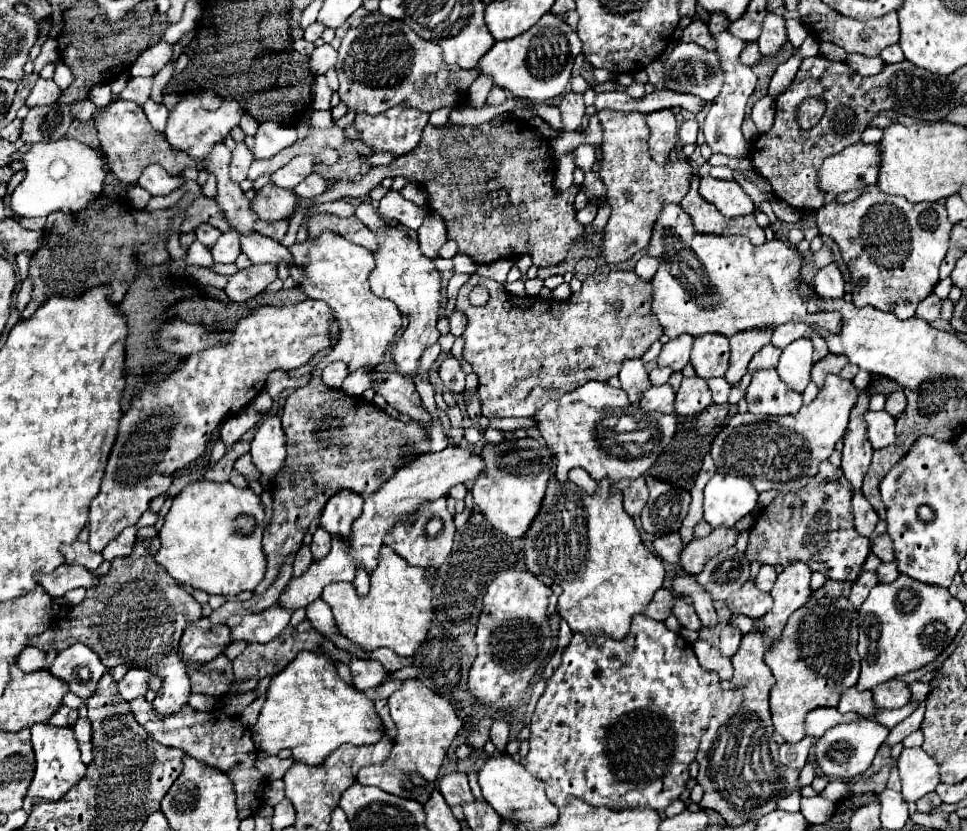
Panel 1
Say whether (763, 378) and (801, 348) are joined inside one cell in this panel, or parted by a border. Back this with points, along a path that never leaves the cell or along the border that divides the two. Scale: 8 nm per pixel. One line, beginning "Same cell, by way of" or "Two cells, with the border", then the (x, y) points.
Two cells, with the border (776, 368), (779, 378), (792, 391), (797, 391), (798, 393), (802, 394)

